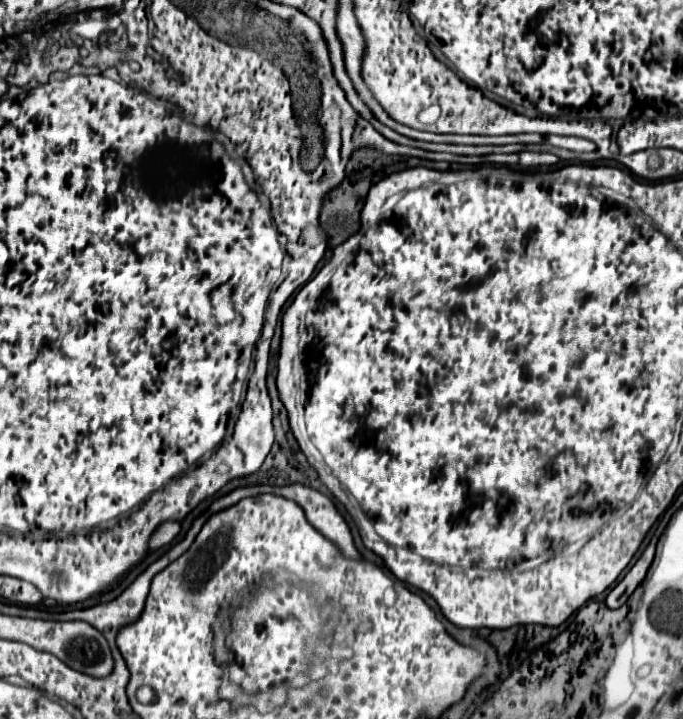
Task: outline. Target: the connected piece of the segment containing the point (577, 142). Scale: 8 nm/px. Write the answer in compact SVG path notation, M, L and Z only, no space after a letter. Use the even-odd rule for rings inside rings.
M551 135L547 137L549 145L553 147L561 147L561 149L569 149L569 151L595 151L595 143L589 139L581 139L581 137L559 137L559 135Z

